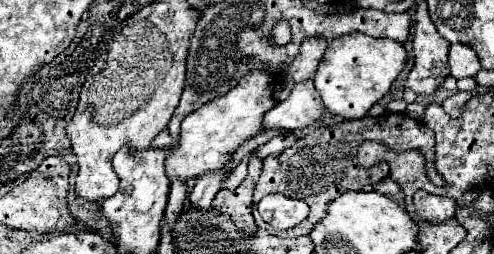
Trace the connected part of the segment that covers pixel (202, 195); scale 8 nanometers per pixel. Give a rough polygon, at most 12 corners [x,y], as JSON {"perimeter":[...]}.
{"perimeter":[[226,169],[206,173],[196,181],[188,201],[202,213],[228,175]]}

